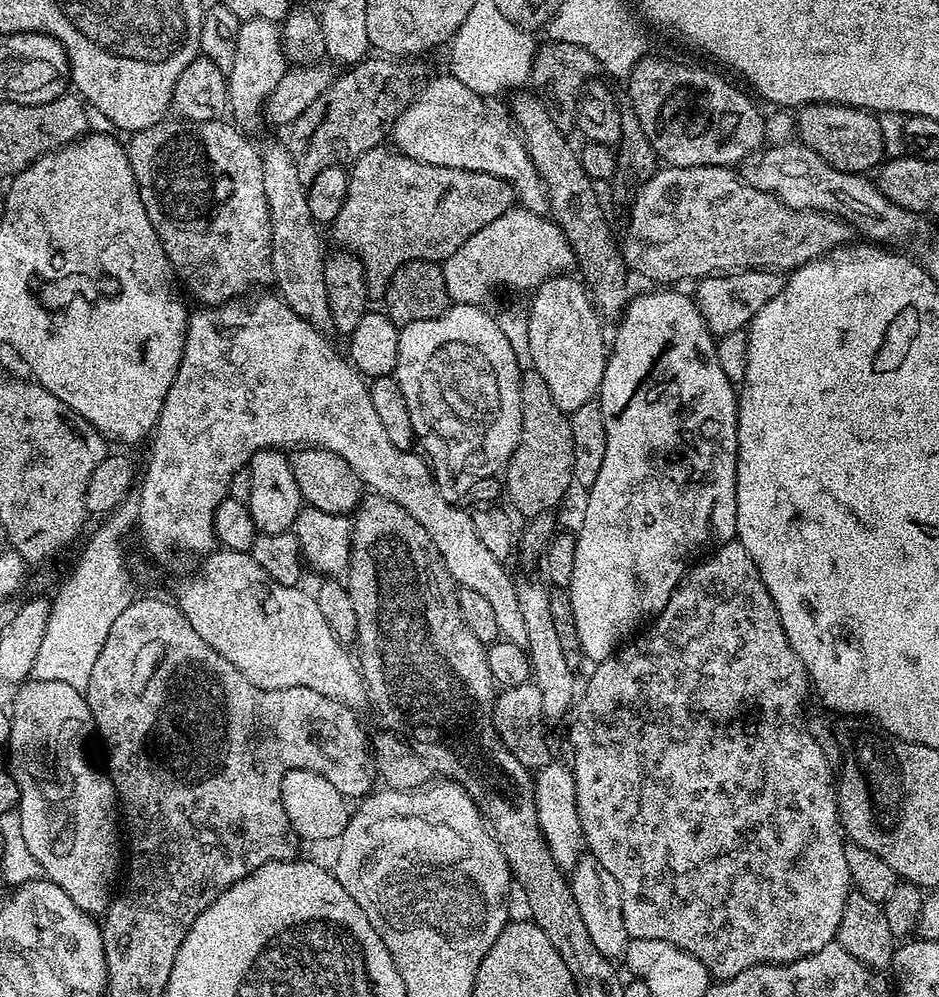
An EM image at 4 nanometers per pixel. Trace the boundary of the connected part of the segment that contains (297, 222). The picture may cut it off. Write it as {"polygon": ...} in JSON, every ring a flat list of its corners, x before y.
{"polygon":[[283,143,272,144,263,149,260,157,262,162,262,190,266,190,266,202,270,210,270,226,272,227,272,275,271,279,276,280,275,291,280,299,285,300,310,326,314,326,319,332,328,334,333,331,332,315,330,314,330,298,326,298,326,274,324,273,324,261,326,252,320,249,321,229,316,219,310,214,310,202,306,186,302,178,298,178,298,168,294,166,294,158,290,155]]}

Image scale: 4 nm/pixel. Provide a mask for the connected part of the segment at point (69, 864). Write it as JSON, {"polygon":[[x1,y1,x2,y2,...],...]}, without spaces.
{"polygon":[[29,679,27,682,19,685,15,689,16,697,12,700,12,708,10,707,10,715,12,725,10,726,10,734,8,735,8,746,6,755,9,760,6,761,6,767,12,774,12,780,18,786,20,791,20,803,18,811,22,818,22,835,26,838,26,846,30,846,30,854,34,854,34,858,38,858,38,862,42,866,44,876,53,880,58,886,62,886,62,890,66,890,66,894,70,894,70,902,74,902,74,906,78,906,83,912,89,914,100,914,107,909,113,895,114,888,112,883,116,880,116,871,122,868,122,848,116,843,121,843,122,832,118,827,118,801,116,798,116,787,112,784,112,778,107,771,95,768,88,761,88,752,84,747,88,744,88,735,93,735,94,725,92,723,92,711,88,705,85,693,79,688,70,686,66,682,58,682,57,680,37,680]]}

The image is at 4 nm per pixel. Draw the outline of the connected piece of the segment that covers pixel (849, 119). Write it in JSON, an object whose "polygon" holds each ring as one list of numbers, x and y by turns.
{"polygon":[[805,104,797,111,796,119,799,141,835,169,844,173,866,174,873,167,873,170,879,167,885,159,880,119,867,109,844,104]]}

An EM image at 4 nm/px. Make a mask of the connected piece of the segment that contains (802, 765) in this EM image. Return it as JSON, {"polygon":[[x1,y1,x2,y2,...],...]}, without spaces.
{"polygon":[[733,542,721,544,704,559,699,561,701,564,697,568,696,565,689,567,680,587,655,617,653,624,656,625,645,636,637,635,610,658,593,667,596,669,588,685,585,688,583,685,575,701,568,740,572,743,570,767,576,783,578,818,582,822,584,843,605,872,618,882,622,894,622,922,629,937,670,942,686,950,686,954,694,954,694,958,706,966,709,977,721,981,759,964,789,964,833,943,842,922,842,910,848,901,852,879,846,866,846,840,840,826,834,768,826,762,826,754,822,754,808,730,806,712,800,709,804,695,810,692,808,671,798,654,794,654,786,630,782,630,774,598,770,598,770,590,766,590,762,574,758,574,758,566,754,566,754,558,746,554,739,542]]}

